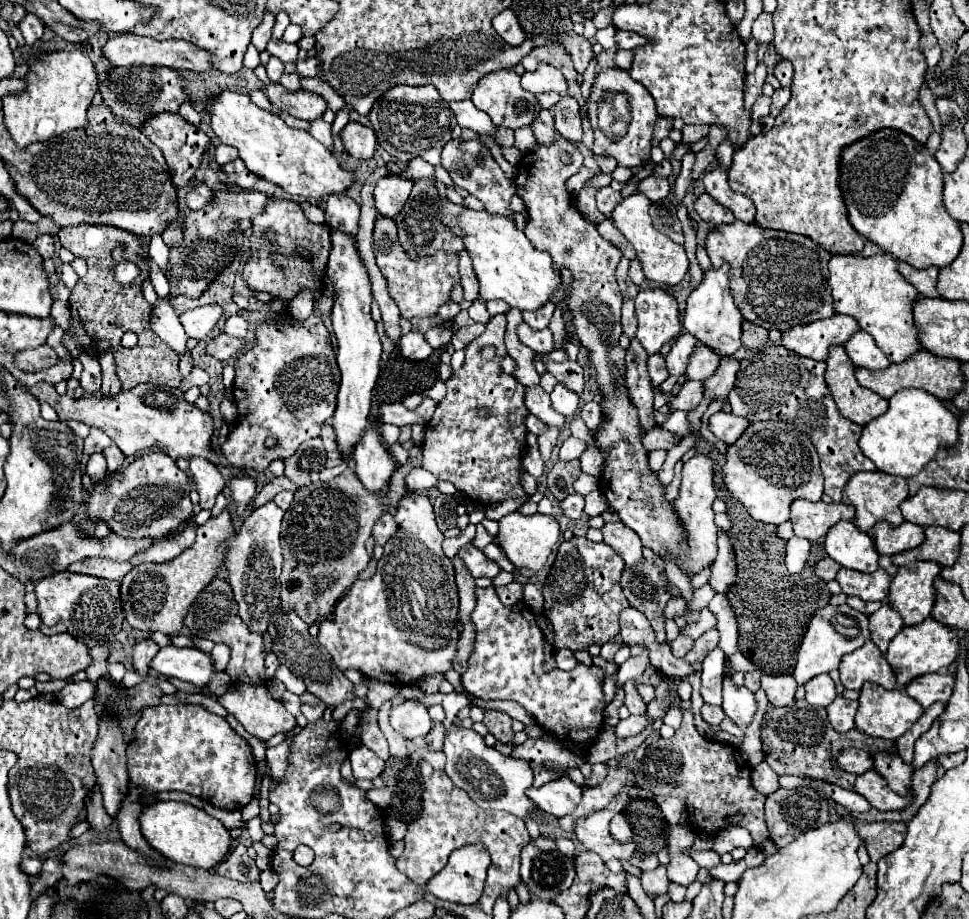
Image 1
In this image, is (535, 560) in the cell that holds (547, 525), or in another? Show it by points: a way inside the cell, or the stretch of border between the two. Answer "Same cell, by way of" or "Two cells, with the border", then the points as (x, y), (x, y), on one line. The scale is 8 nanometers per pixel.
Same cell, by way of (542, 546)

